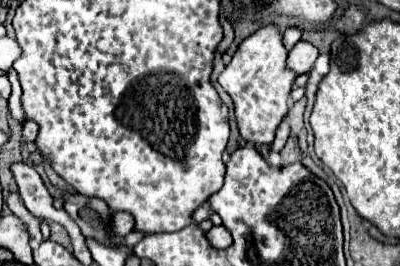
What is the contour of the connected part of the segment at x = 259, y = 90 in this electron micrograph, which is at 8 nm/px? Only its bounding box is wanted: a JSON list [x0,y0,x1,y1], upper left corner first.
[218,24,296,146]

